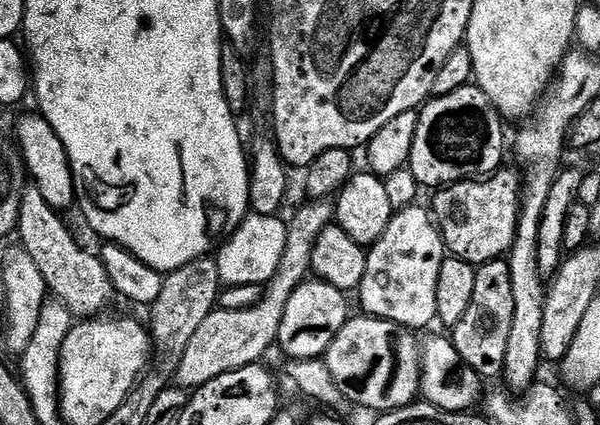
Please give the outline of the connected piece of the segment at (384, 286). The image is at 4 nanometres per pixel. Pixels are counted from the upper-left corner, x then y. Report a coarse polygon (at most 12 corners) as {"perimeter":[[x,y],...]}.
{"perimeter":[[395,212],[369,246],[363,314],[435,324],[448,257],[433,212]]}

